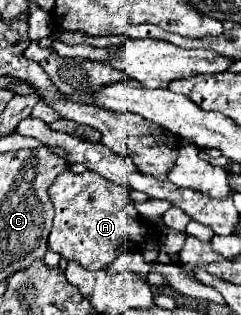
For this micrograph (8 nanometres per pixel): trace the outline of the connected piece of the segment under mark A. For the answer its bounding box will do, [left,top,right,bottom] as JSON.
[49,168,149,270]

